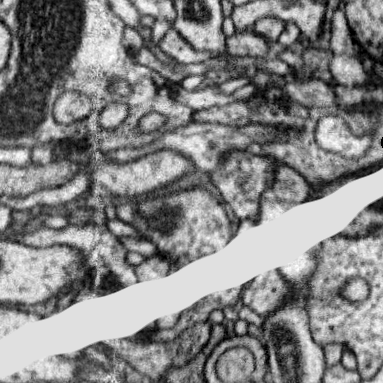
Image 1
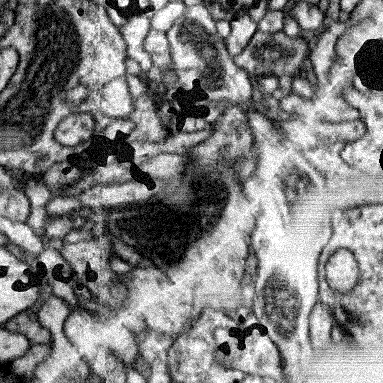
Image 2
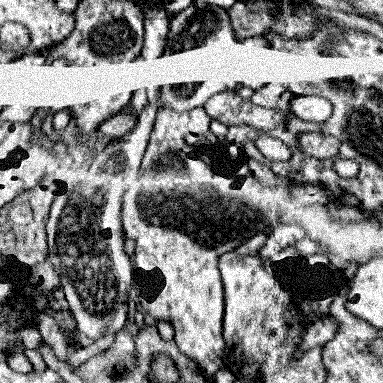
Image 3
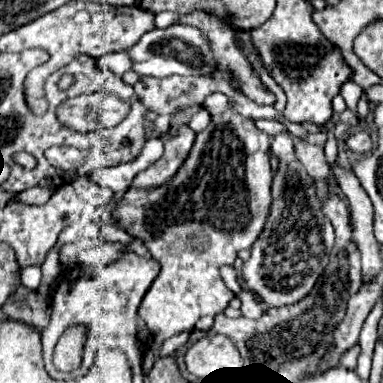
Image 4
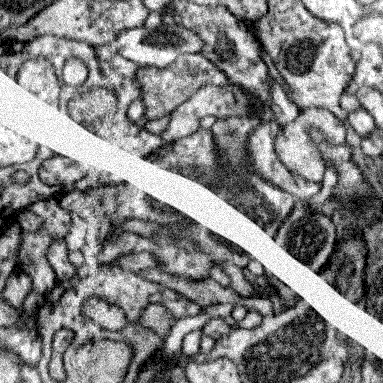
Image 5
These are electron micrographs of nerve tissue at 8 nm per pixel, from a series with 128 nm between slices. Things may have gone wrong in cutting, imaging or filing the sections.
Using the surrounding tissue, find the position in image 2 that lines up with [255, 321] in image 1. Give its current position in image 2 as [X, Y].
[253, 307]

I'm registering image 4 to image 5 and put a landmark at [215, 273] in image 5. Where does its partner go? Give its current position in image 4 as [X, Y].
[212, 262]

